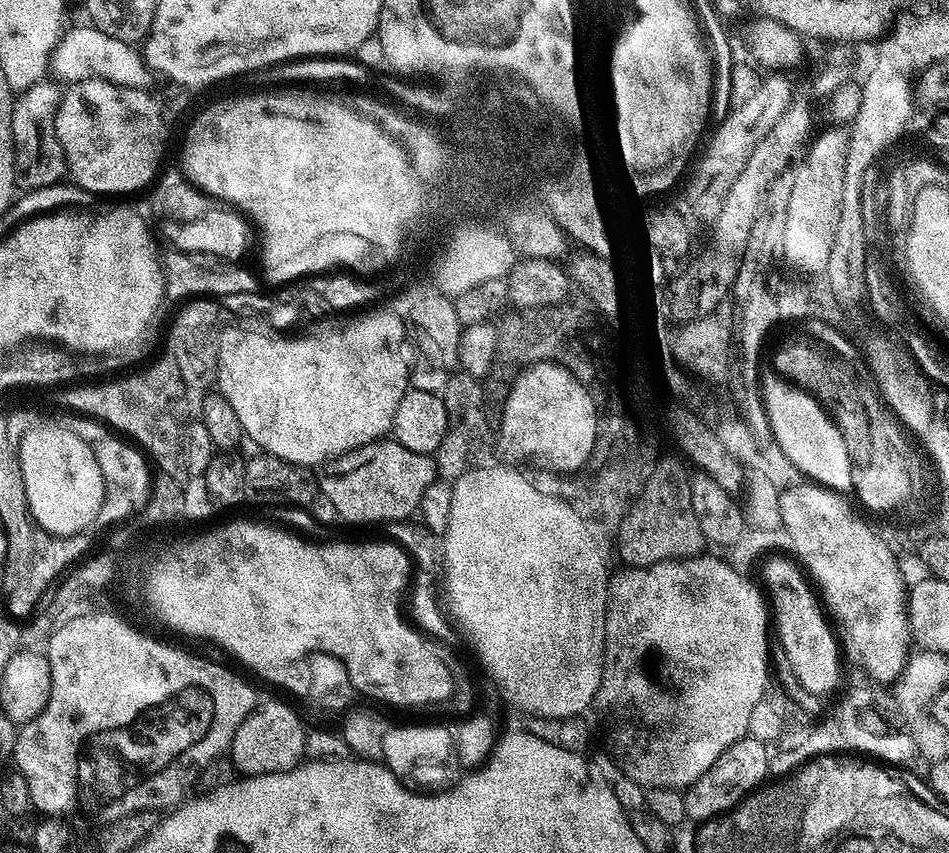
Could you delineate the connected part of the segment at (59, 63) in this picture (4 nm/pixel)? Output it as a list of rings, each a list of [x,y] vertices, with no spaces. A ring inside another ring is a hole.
[[[91,24],[69,27],[56,44],[50,61],[51,73],[63,83],[76,83],[99,79],[128,88],[144,88],[148,67],[143,57],[132,48],[129,41],[110,37],[105,31],[98,30]]]

